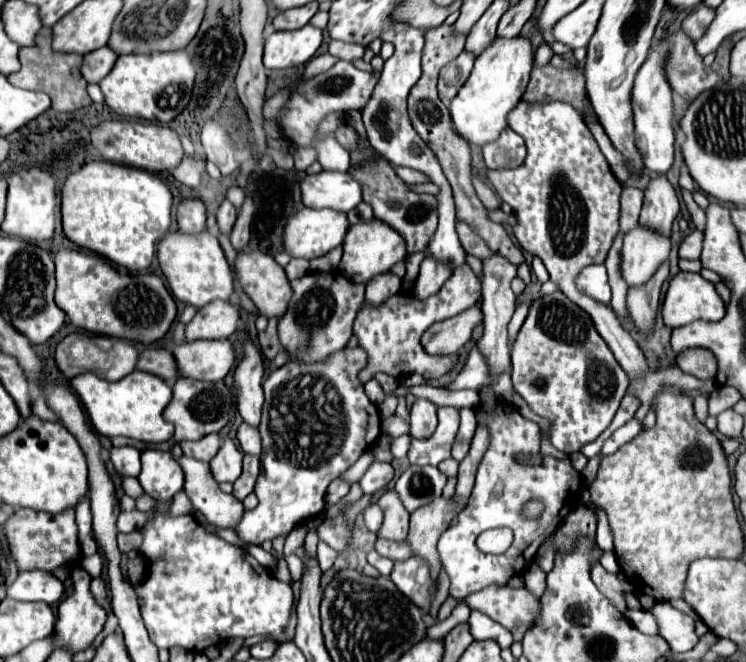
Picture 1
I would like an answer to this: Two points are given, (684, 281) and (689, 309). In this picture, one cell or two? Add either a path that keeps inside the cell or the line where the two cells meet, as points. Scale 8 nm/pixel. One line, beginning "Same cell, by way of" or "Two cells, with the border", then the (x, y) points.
Same cell, by way of (689, 295)

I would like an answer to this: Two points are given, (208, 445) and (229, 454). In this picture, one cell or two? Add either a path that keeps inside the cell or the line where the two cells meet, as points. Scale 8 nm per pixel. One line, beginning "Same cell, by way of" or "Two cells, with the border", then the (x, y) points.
Two cells, with the border (210, 463), (210, 461), (213, 460), (213, 458), (215, 458), (215, 456), (217, 455), (217, 452), (219, 452), (219, 450), (221, 449), (224, 439)

